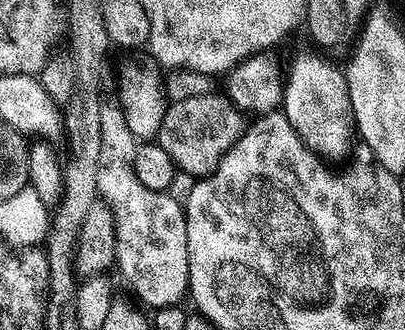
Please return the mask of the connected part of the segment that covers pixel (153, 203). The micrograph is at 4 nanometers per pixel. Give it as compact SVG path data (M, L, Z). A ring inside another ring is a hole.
M107 110L104 111L101 118L101 154L97 157L97 186L101 190L107 190L107 188L115 188L115 193L109 197L109 203L111 206L111 213L113 214L113 222L115 223L115 264L121 275L127 279L127 284L148 304L151 310L157 308L169 308L180 303L179 300L182 296L186 297L189 292L189 246L187 245L187 213L184 205L177 201L174 201L167 192L154 192L149 190L145 186L141 186L140 180L137 178L137 174L133 170L133 154L135 153L135 145L137 139L133 134L129 132L129 127L125 124L125 118L119 110Z

